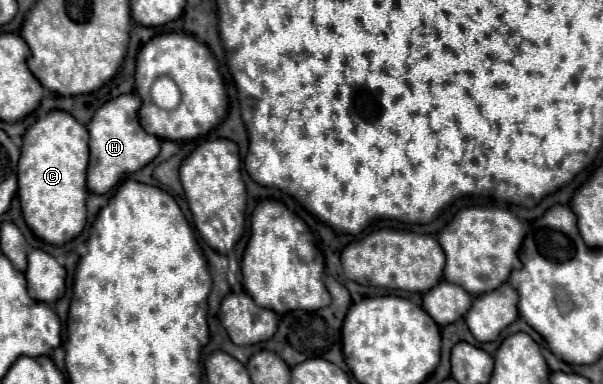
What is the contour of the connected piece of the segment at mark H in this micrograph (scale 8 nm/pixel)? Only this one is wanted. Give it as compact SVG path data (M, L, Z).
M134 93L120 95L104 103L88 123L90 131L90 165L88 165L88 189L104 195L114 189L130 173L148 165L160 151L160 139L144 133L138 121L138 109L142 101Z

